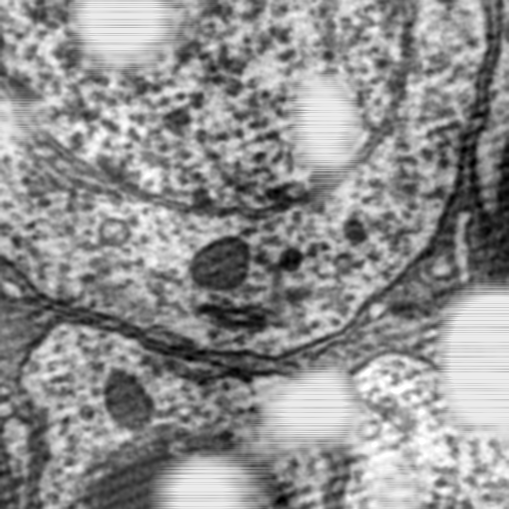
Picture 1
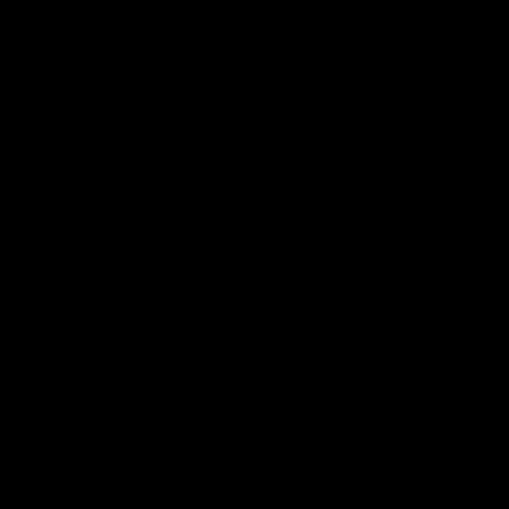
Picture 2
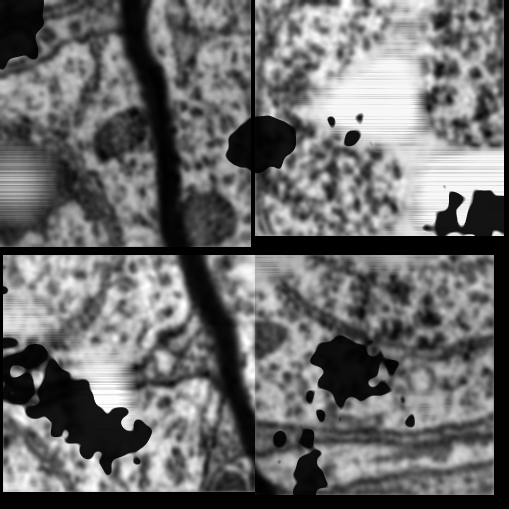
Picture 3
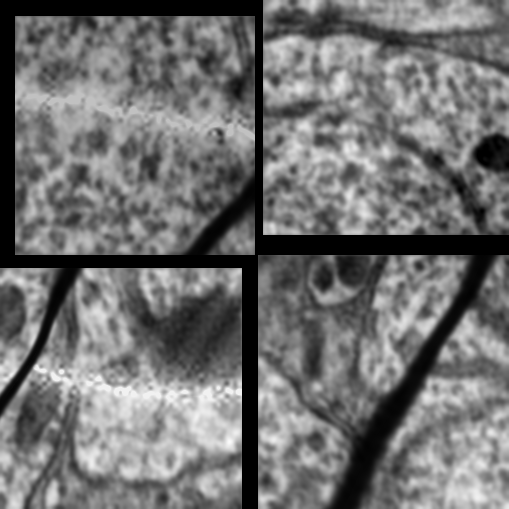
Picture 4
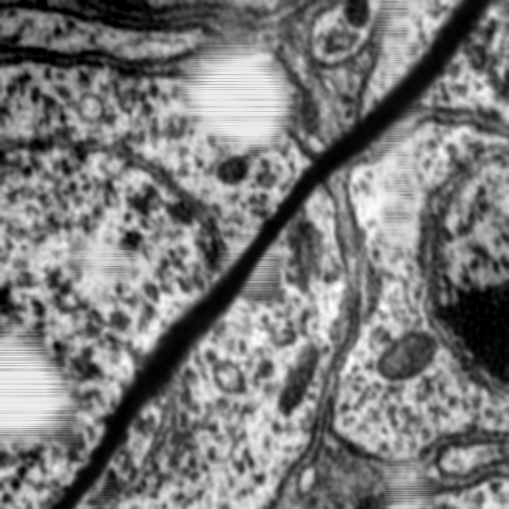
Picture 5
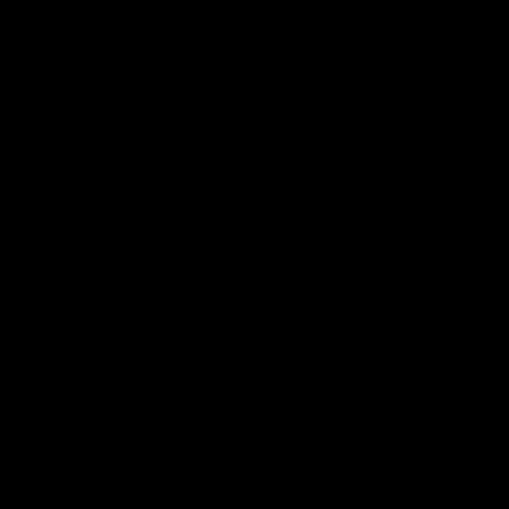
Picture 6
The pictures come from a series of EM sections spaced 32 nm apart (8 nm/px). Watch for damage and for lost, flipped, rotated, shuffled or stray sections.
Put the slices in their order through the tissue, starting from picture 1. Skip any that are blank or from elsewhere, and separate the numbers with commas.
1, 5, 4, 3

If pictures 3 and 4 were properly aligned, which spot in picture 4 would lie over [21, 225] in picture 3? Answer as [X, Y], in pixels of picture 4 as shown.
[205, 303]

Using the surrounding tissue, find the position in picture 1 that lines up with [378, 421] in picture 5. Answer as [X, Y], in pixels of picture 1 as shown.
[61, 365]

